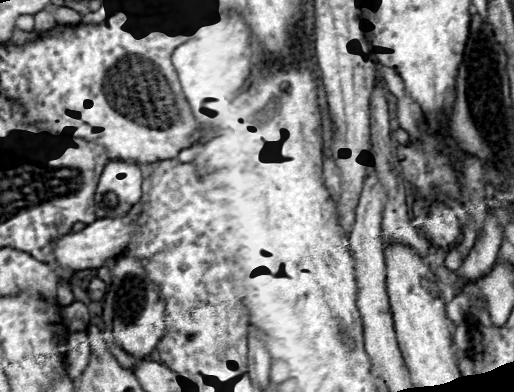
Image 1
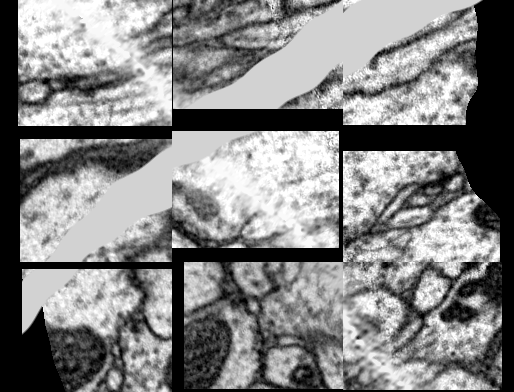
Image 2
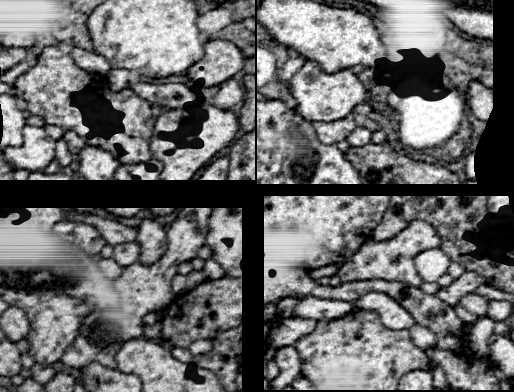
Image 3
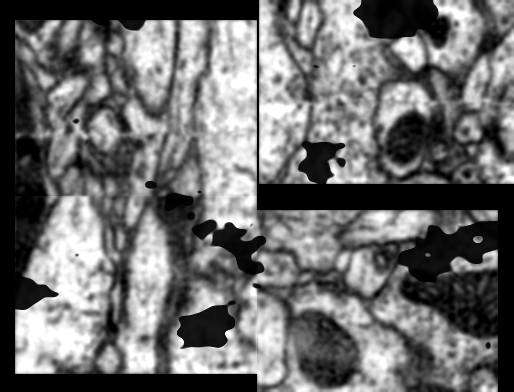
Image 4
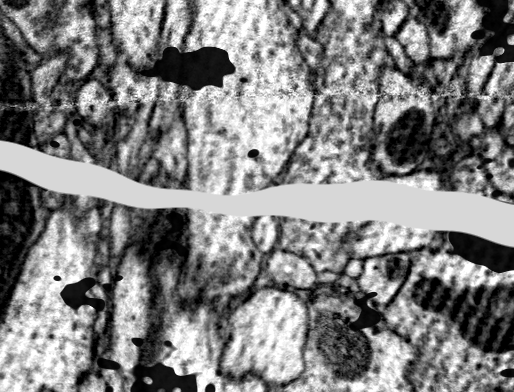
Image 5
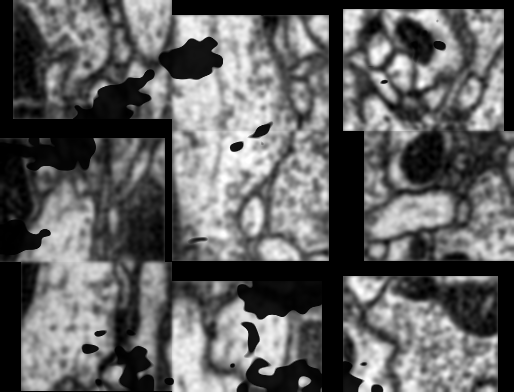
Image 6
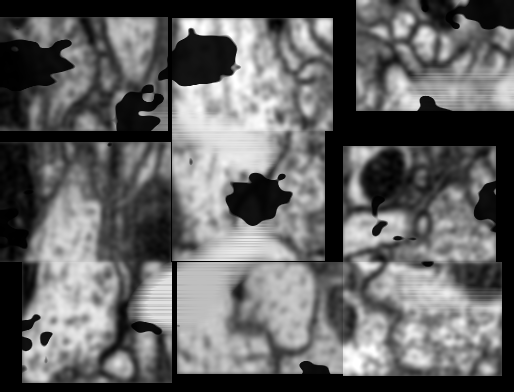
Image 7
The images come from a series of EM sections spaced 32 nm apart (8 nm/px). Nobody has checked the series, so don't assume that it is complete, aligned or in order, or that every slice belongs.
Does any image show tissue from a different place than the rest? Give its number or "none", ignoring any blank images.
3

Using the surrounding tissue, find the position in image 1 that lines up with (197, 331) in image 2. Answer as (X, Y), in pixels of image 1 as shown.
(163, 98)

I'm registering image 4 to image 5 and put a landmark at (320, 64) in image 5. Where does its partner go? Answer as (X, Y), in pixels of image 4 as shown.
(318, 74)

